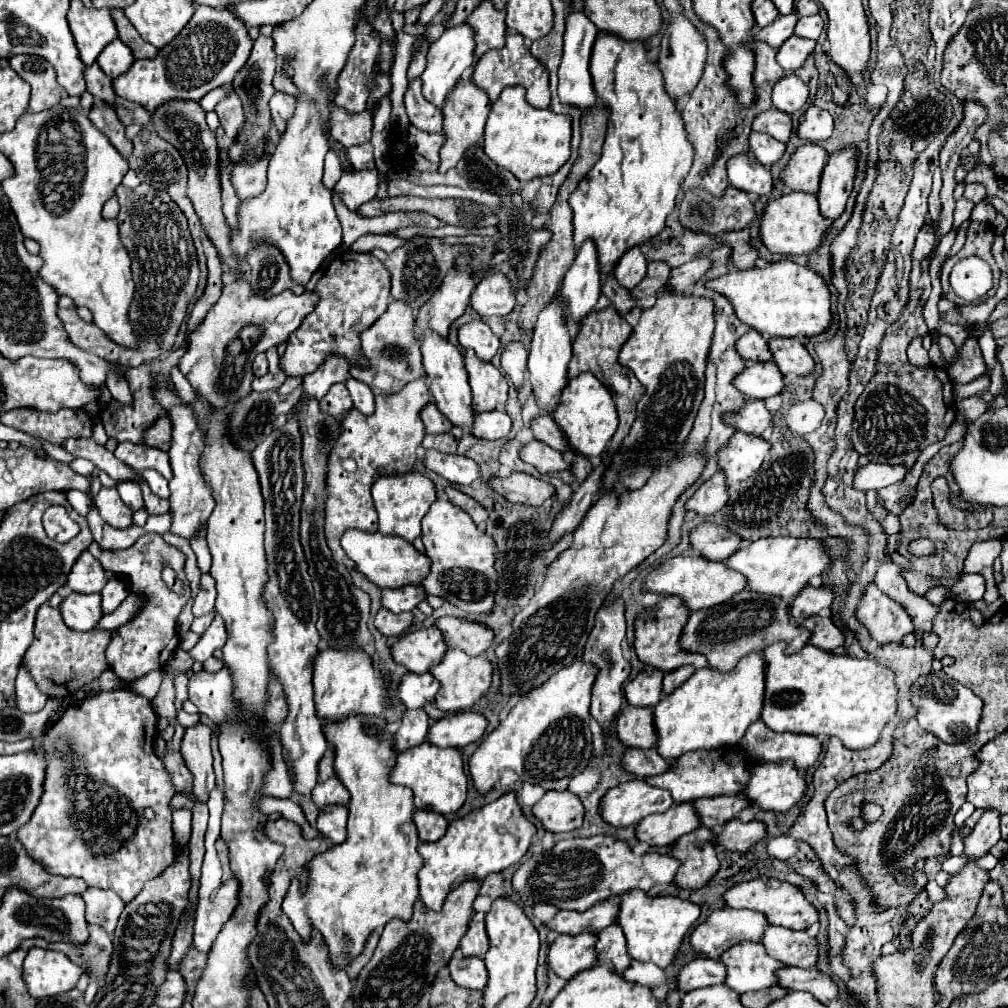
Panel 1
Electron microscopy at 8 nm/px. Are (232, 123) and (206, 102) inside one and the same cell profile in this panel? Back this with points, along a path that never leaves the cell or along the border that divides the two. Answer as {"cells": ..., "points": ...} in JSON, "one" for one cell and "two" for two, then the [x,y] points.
{"cells":"two","points":[[213,110],[216,107],[216,104],[218,104],[219,101],[223,100],[223,97],[225,97],[227,92]]}

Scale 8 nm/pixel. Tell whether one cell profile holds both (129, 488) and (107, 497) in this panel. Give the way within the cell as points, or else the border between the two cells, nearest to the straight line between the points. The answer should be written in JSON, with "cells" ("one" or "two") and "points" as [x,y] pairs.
{"cells":"two","points":[[116,488],[118,489],[119,495],[122,497],[124,504],[126,504],[126,506],[129,506],[133,511]]}

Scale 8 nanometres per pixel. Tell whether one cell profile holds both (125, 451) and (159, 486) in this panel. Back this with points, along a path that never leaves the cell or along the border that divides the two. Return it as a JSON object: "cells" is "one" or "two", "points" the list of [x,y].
{"cells":"two","points":[[141,474],[144,470],[154,469],[169,481]]}

